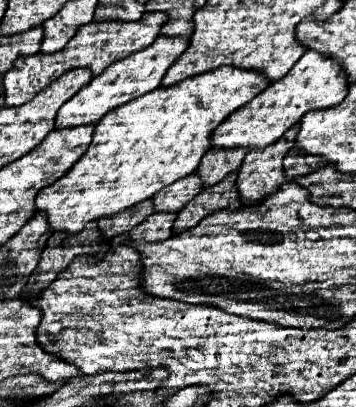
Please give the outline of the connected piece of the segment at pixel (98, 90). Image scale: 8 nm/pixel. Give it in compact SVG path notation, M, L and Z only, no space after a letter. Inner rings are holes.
M159 35L155 39L155 43L151 43L151 47L141 49L121 61L115 61L115 65L109 65L101 75L93 77L89 85L85 85L73 99L69 99L59 109L57 127L77 127L77 125L91 125L91 123L95 125L111 109L115 109L135 97L141 97L143 93L149 93L151 89L157 89L161 85L161 79L165 77L167 69L187 47L189 47L189 39Z

